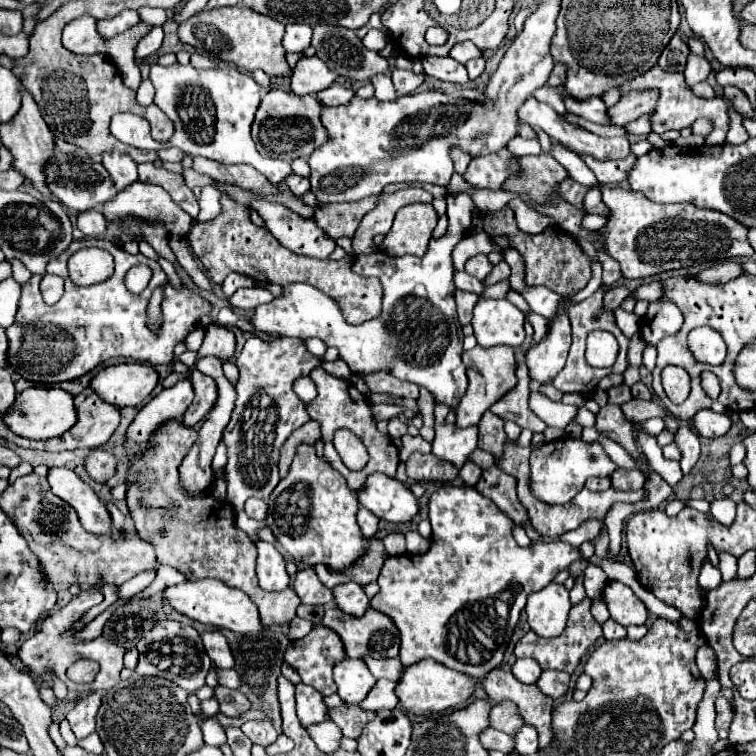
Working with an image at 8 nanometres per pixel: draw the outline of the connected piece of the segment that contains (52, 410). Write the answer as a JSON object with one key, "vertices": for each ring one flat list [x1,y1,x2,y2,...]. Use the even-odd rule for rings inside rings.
{"vertices":[[29,387,19,393,15,405,5,413,5,425,21,437,31,437,45,441,57,435,63,435,77,421,73,397,59,387]]}

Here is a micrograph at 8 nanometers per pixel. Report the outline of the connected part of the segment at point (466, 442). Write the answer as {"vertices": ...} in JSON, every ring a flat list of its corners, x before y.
{"vertices":[[443,405,435,407,435,439,433,439,433,455,439,459,451,461,457,469,467,461,471,451,477,447,477,427,459,429,457,425,445,423,449,409]]}

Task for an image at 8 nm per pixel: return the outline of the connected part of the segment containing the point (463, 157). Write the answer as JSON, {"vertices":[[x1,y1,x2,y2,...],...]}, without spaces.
{"vertices":[[451,151,451,157,453,157,453,163,455,163,455,171,457,171,459,175,465,175,471,157,469,157,467,153,463,153,463,151]]}

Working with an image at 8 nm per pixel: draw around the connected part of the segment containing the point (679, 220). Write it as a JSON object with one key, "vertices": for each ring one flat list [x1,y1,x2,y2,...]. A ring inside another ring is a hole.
{"vertices":[[603,187,601,195,603,203,611,209,611,217,601,229,605,235,605,249,621,265,621,273,627,279,705,265,729,257,751,257,755,253,747,243,747,227,721,211,699,209,691,203,659,205,623,187]]}

